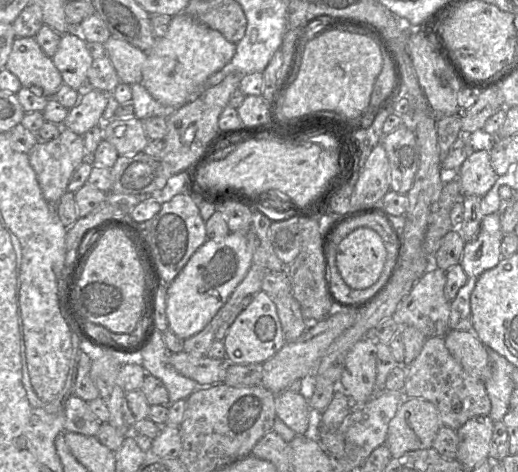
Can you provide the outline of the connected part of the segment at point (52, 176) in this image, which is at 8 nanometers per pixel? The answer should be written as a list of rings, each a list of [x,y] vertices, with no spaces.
[[[62,128],[59,136],[51,141],[38,141],[28,152],[29,163],[33,168],[42,194],[47,202],[55,205],[68,191],[68,183],[77,167],[87,158],[83,136]]]

